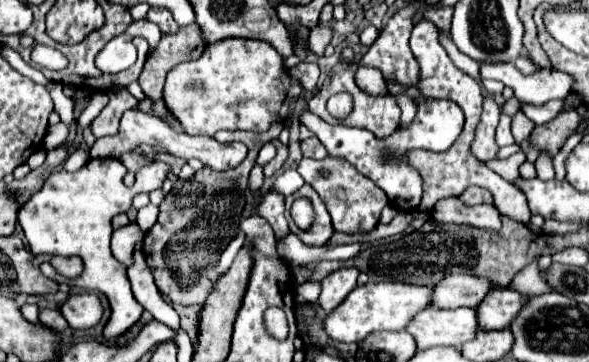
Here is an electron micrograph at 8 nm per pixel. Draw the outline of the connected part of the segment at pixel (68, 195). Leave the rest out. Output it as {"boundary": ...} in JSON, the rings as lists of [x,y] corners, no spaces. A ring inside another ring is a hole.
{"boundary":[[[91,158],[81,170],[53,172],[43,188],[29,198],[19,210],[19,224],[25,232],[29,248],[33,254],[59,254],[59,256],[79,256],[83,260],[83,274],[75,280],[57,278],[57,272],[51,264],[41,264],[41,272],[57,282],[67,282],[81,290],[97,290],[107,296],[111,304],[111,316],[105,324],[105,338],[117,338],[129,330],[141,316],[143,306],[133,298],[127,270],[111,254],[111,220],[119,212],[127,212],[137,192],[151,192],[161,188],[169,166],[163,162],[153,162],[141,168],[133,184],[125,184],[123,178],[127,168],[117,158]]]}

